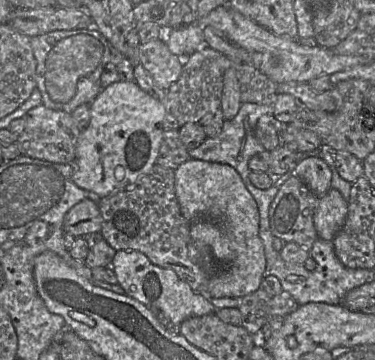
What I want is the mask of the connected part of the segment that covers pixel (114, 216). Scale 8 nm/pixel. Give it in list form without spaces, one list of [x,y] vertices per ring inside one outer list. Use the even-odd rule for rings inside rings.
[[[155,164],[148,173],[141,176],[134,184],[96,201],[103,219],[100,233],[112,248],[116,251],[137,250],[145,254],[153,264],[172,269],[194,291],[206,297],[206,288],[214,271],[205,269],[200,264],[198,248],[190,234],[190,223],[182,215],[176,197],[175,172],[173,169]]]

